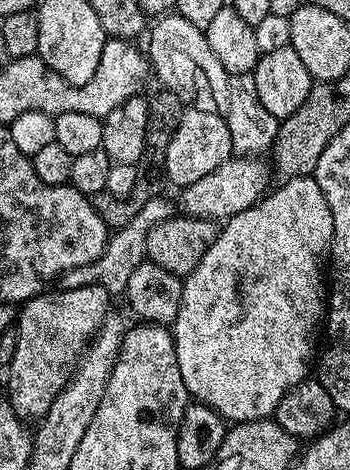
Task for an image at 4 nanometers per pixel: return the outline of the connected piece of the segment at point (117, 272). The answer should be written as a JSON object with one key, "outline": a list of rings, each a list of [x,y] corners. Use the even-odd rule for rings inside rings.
{"outline":[[[164,195],[151,198],[151,202],[146,202],[144,206],[139,206],[139,210],[130,216],[128,220],[120,225],[121,229],[114,231],[109,237],[109,245],[95,258],[95,262],[87,262],[87,266],[75,266],[75,270],[67,270],[59,278],[61,288],[67,290],[77,290],[79,286],[103,286],[110,294],[124,293],[127,281],[131,278],[131,273],[135,266],[146,263],[147,257],[147,234],[151,234],[156,224],[163,222],[167,217],[174,215],[175,204],[165,200]]]}

